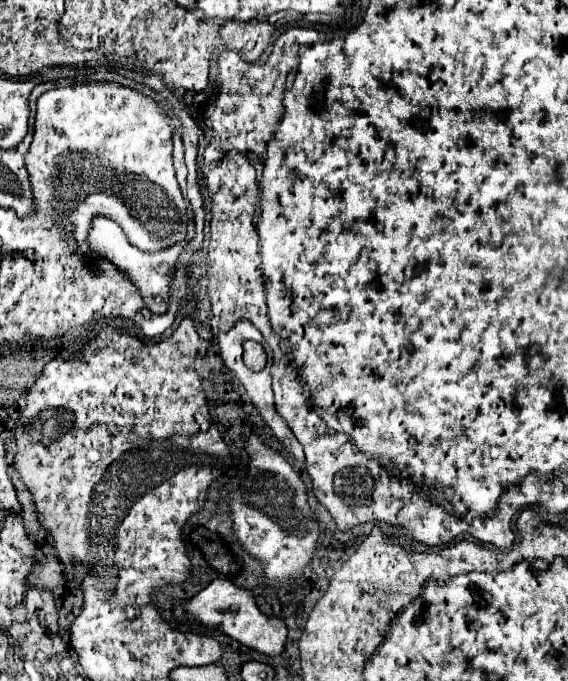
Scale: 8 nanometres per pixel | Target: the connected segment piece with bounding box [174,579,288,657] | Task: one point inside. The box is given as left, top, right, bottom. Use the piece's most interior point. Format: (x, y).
(228, 608)

